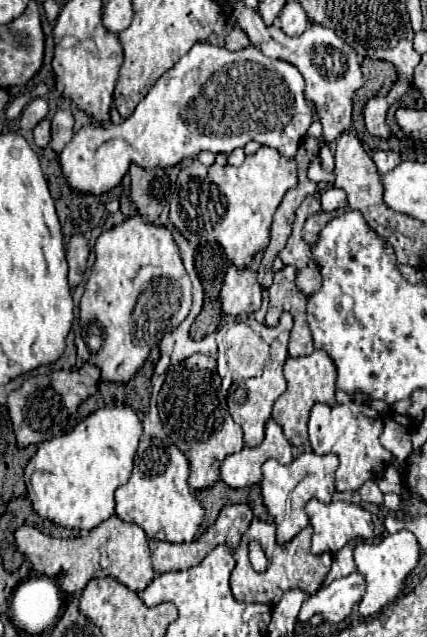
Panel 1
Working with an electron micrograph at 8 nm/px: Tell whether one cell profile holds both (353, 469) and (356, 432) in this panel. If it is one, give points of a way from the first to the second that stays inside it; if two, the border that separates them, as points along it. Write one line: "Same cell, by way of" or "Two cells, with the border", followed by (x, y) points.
Same cell, by way of (353, 445)

